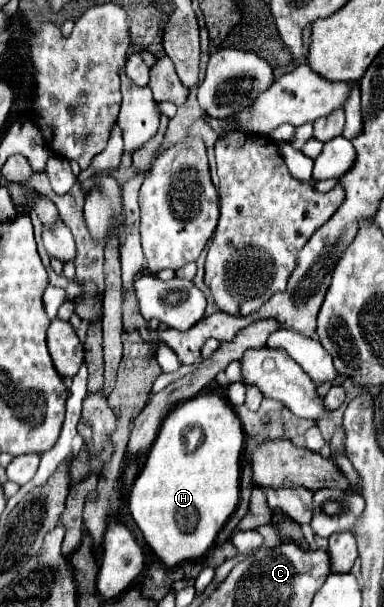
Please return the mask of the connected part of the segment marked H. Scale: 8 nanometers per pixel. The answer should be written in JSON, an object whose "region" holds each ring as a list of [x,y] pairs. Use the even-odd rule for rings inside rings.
{"region":[[[203,393],[187,399],[185,405],[175,407],[171,417],[163,421],[155,445],[151,445],[145,465],[129,491],[129,513],[143,531],[147,545],[155,551],[165,567],[199,559],[215,545],[219,531],[239,503],[239,461],[243,451],[243,435],[245,433],[239,417],[225,403],[225,399],[215,393]],[[193,429],[201,431],[201,441],[195,451],[187,451],[187,435]]]}

